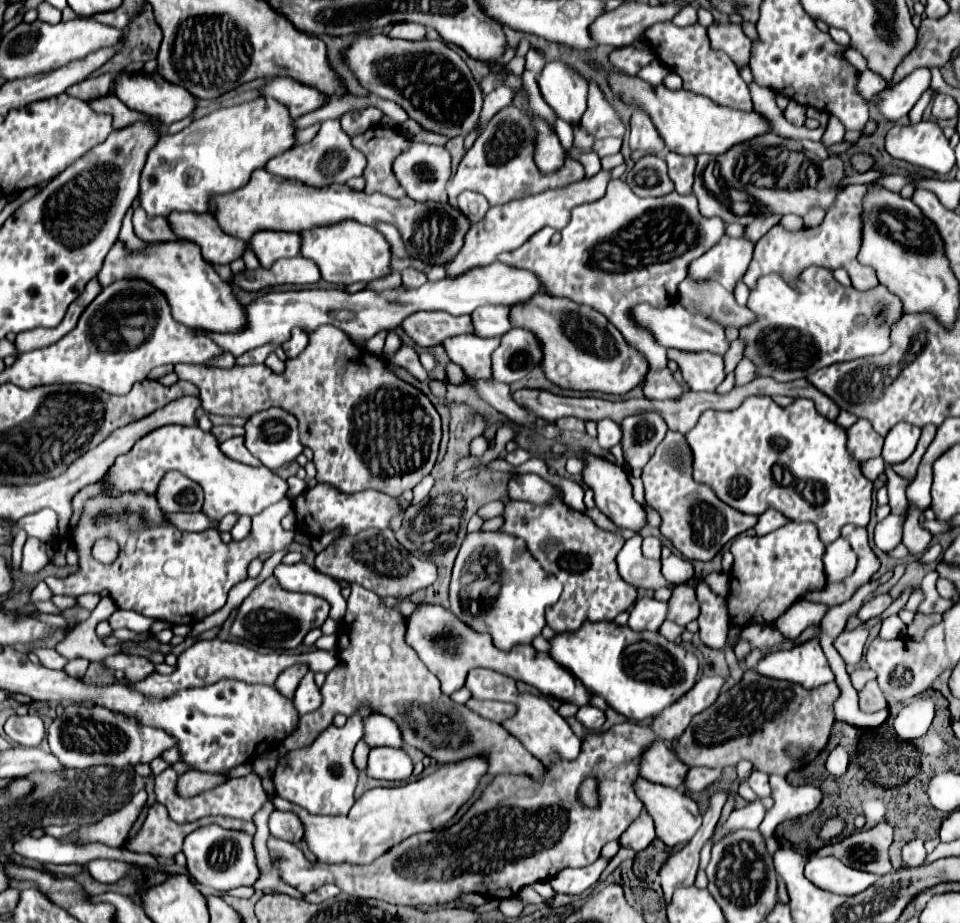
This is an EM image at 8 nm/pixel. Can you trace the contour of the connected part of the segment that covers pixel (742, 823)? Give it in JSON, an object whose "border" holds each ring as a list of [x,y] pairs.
{"border":[[[758,799],[748,803],[742,809],[734,809],[722,825],[716,825],[716,829],[712,833],[712,843],[720,841],[720,837],[724,837],[736,829],[758,829],[758,825],[764,819],[764,813],[766,813],[766,809]]]}

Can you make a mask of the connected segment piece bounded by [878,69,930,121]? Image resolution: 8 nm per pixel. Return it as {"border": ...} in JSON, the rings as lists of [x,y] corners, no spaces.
{"border":[[[916,69],[906,79],[902,79],[892,89],[880,91],[878,109],[880,113],[890,119],[898,121],[910,113],[914,103],[920,99],[920,95],[930,87],[930,71],[928,69]]]}

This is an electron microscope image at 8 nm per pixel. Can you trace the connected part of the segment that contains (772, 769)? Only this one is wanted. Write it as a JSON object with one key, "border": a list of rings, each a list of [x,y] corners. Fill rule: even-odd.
{"border":[[[746,669],[742,675],[742,681],[732,685],[728,691],[720,691],[720,697],[712,707],[704,709],[704,713],[698,713],[688,729],[678,737],[678,759],[684,761],[688,767],[710,767],[710,769],[724,769],[724,767],[736,767],[742,759],[750,759],[750,763],[762,771],[762,773],[776,773],[786,775],[792,769],[798,769],[802,765],[802,757],[792,757],[788,753],[790,747],[802,749],[804,753],[808,749],[822,751],[828,741],[828,733],[832,727],[832,705],[836,697],[840,695],[840,689],[836,681],[830,681],[816,689],[802,689],[802,685],[790,685],[788,681],[772,681],[770,677],[760,677],[756,669]]]}

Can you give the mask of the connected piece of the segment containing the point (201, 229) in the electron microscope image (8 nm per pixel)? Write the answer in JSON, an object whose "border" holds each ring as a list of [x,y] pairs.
{"border":[[[172,213],[168,221],[172,221],[176,237],[194,241],[202,249],[202,257],[210,263],[228,265],[230,261],[242,257],[246,249],[246,243],[226,235],[210,213]]]}

